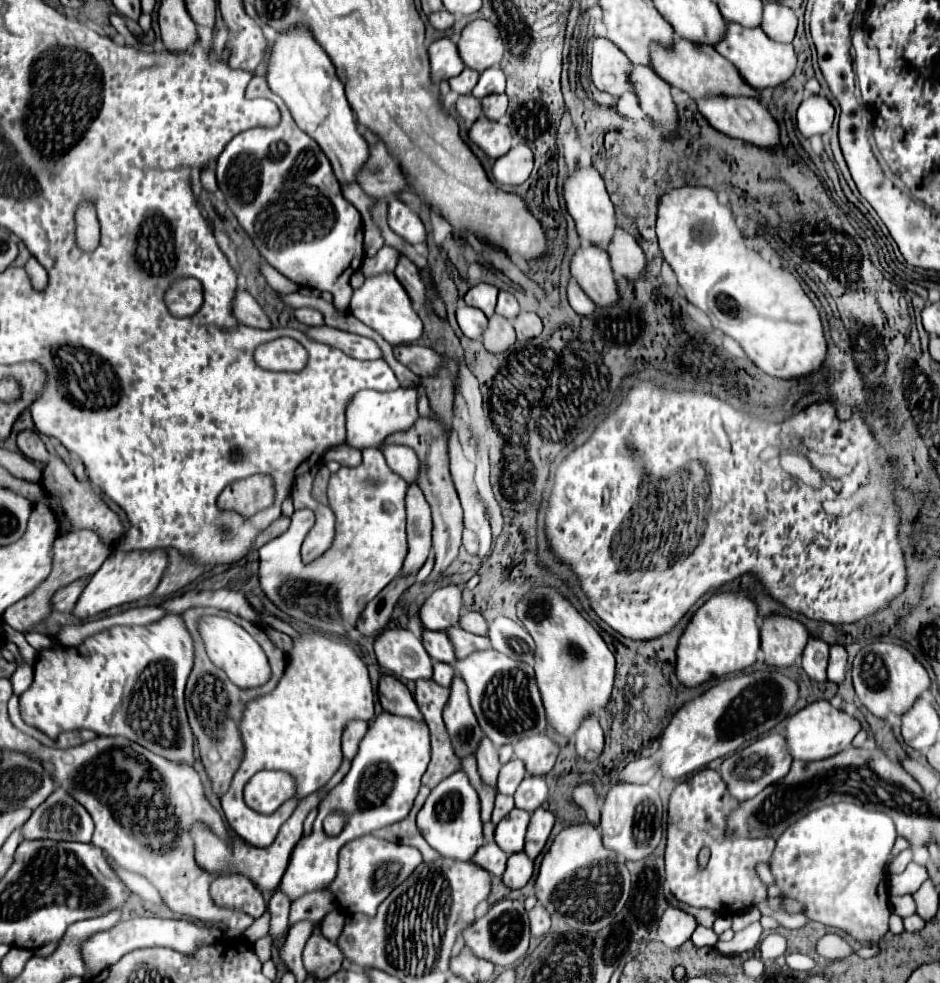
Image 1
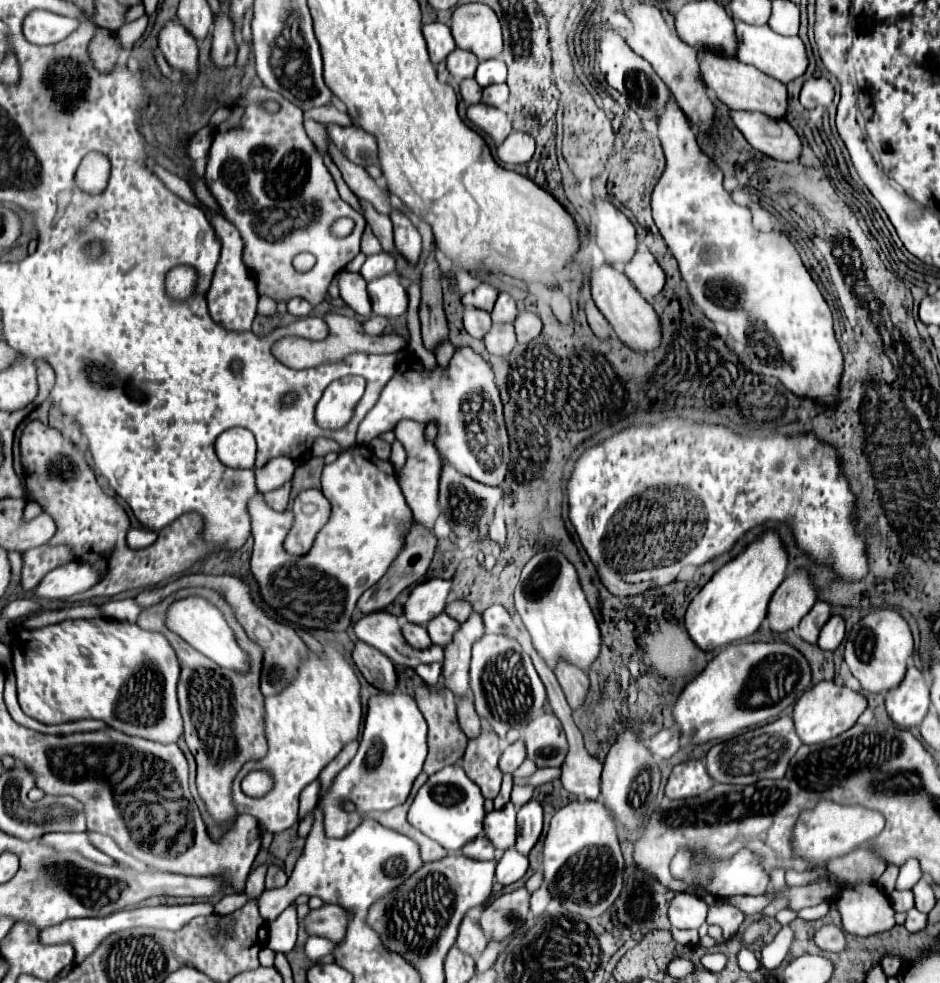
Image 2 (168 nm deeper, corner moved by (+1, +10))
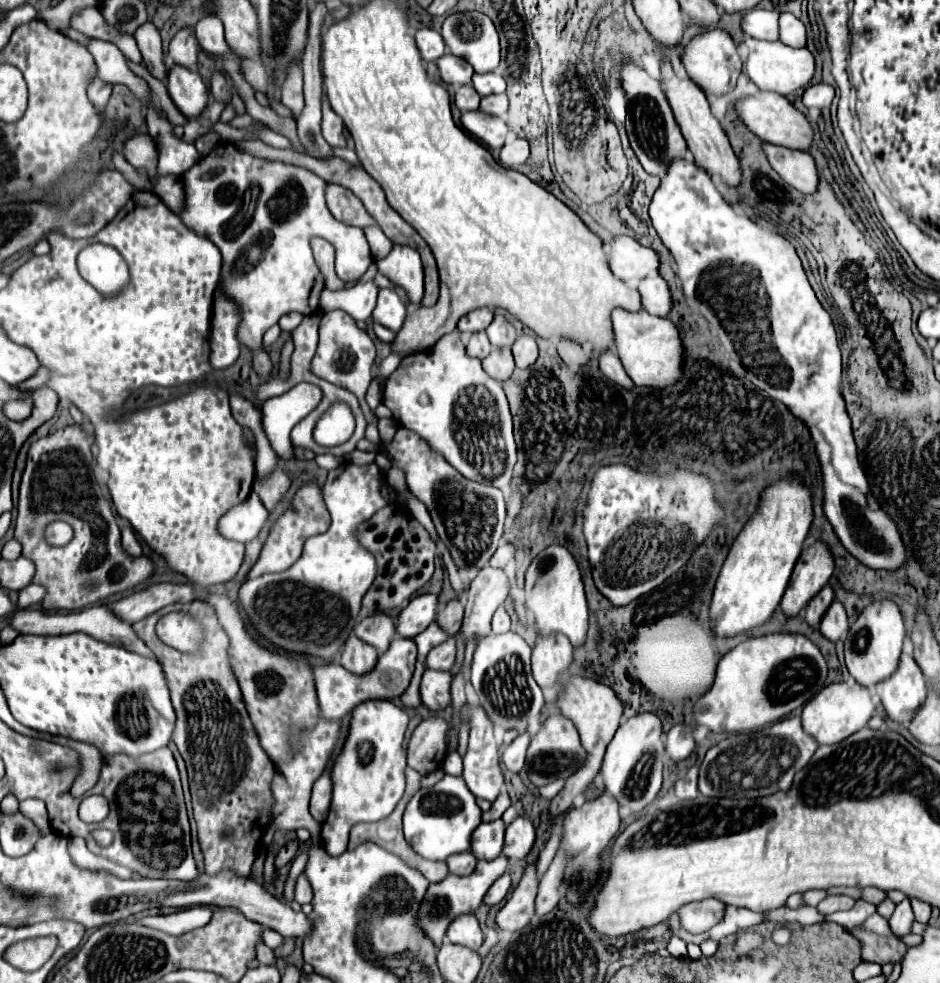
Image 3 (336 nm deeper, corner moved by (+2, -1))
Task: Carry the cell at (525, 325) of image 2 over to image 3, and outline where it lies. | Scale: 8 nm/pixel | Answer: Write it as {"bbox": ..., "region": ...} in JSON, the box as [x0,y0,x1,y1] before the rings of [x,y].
{"bbox":[512,335,538,367],"region":[[[522,335],[522,337],[518,337],[514,341],[512,353],[514,353],[516,367],[530,367],[538,359],[538,345],[536,345],[536,341],[532,337]]]}

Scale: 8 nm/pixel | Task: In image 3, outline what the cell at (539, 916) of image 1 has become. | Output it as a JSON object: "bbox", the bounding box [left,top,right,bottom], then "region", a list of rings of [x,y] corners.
{"bbox":[536,851,564,915],"region":[[[558,851],[538,887],[538,897],[536,897],[538,915],[550,913],[560,901],[560,867],[564,867],[564,859],[560,859],[560,851]]]}

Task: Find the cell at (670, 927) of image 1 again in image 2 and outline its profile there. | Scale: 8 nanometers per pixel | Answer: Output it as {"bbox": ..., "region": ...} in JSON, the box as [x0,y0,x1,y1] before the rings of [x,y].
{"bbox":[669,894,707,928],"region":[[[677,894],[669,906],[673,928],[699,928],[707,918],[707,904],[697,894]]]}

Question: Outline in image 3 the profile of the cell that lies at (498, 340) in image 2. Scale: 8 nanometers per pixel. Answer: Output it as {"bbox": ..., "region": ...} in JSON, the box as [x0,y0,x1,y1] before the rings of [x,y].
{"bbox":[482,347,514,381],"region":[[[508,347],[502,349],[492,349],[490,355],[482,361],[482,367],[488,375],[492,375],[498,381],[504,381],[512,375],[514,371],[514,357]]]}

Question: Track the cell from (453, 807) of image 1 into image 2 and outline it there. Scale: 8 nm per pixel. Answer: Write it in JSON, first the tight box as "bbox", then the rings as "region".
{"bbox":[407,764,485,850],"region":[[[459,764],[445,766],[437,774],[431,774],[429,780],[419,788],[407,816],[411,826],[419,828],[445,850],[461,850],[467,842],[477,838],[483,832],[483,818],[485,810],[481,790],[465,776]]]}

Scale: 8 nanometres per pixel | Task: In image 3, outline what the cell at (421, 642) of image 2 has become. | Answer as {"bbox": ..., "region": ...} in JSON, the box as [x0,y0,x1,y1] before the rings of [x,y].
{"bbox":[314,637,416,719],"region":[[[396,637],[390,643],[388,651],[382,657],[378,657],[378,663],[370,675],[362,675],[362,677],[352,675],[350,671],[344,671],[344,667],[340,667],[338,663],[314,665],[314,681],[316,681],[322,715],[328,719],[342,719],[362,701],[400,697],[412,679],[414,665],[416,665],[416,643],[414,639],[402,639],[402,637]]]}

